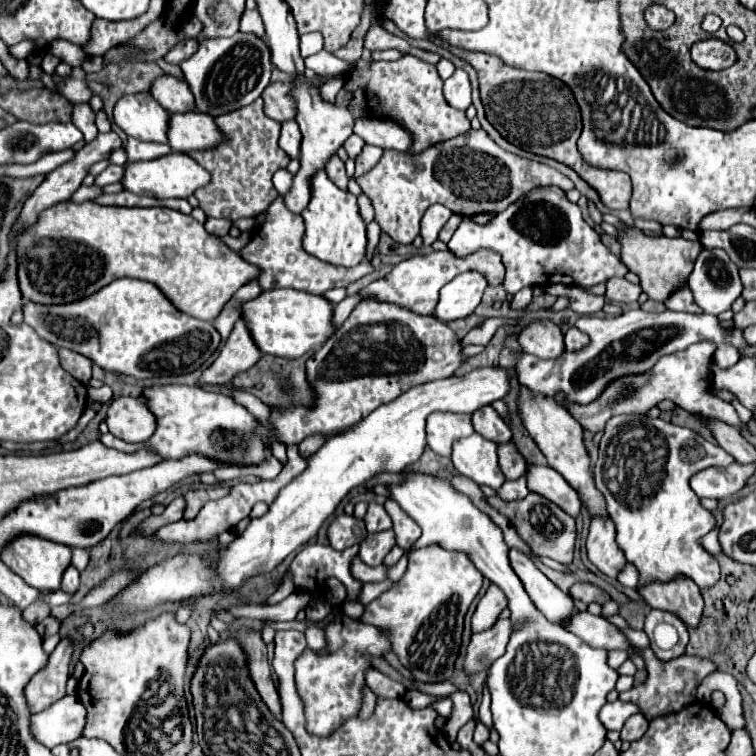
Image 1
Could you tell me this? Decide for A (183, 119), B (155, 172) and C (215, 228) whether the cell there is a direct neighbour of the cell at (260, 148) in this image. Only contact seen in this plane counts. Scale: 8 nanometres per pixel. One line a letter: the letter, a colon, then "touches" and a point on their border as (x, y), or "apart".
A: touches (216, 146)
B: touches (203, 168)
C: touches (220, 217)

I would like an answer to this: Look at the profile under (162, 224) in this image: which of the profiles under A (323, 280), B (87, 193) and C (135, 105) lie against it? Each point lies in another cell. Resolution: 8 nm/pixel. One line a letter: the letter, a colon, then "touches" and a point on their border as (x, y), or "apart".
A: touches (250, 262)
B: touches (79, 202)
C: apart

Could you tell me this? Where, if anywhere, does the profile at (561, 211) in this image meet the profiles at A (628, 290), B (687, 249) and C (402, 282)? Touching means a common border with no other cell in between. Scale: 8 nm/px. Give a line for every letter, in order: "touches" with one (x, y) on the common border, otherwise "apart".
A: touches (614, 277)
B: touches (624, 263)
C: touches (478, 250)

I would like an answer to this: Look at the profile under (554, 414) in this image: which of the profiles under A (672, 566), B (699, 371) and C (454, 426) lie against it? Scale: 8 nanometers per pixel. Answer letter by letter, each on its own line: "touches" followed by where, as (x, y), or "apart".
A: touches (599, 491)
B: touches (573, 417)
C: apart

